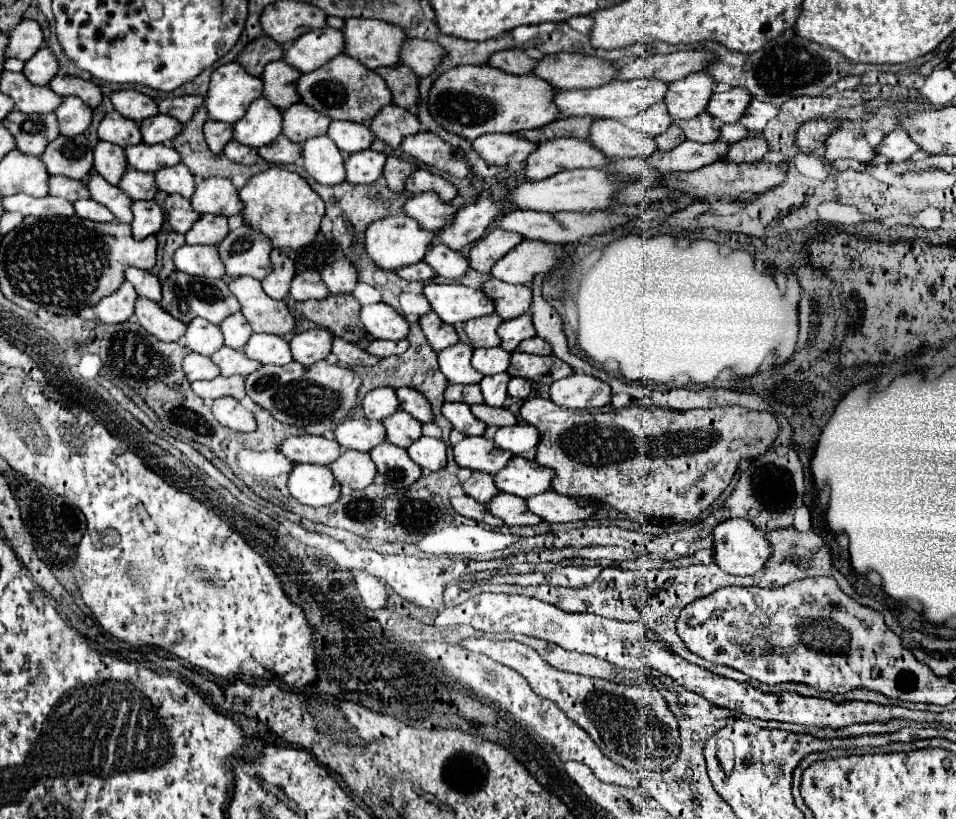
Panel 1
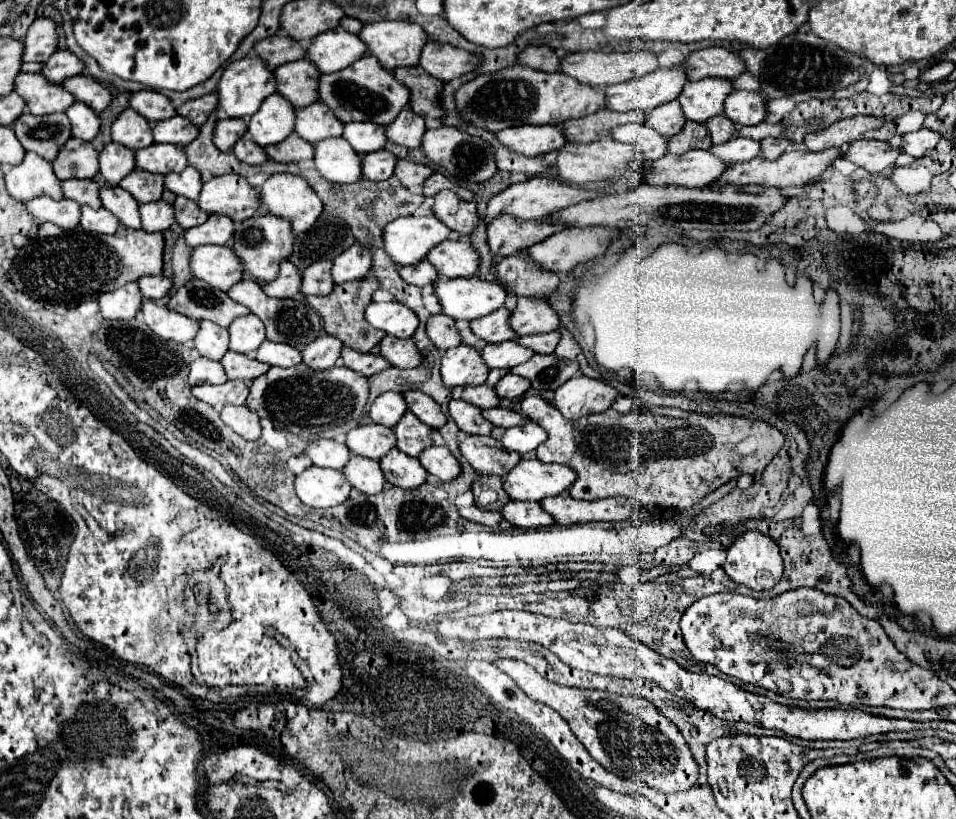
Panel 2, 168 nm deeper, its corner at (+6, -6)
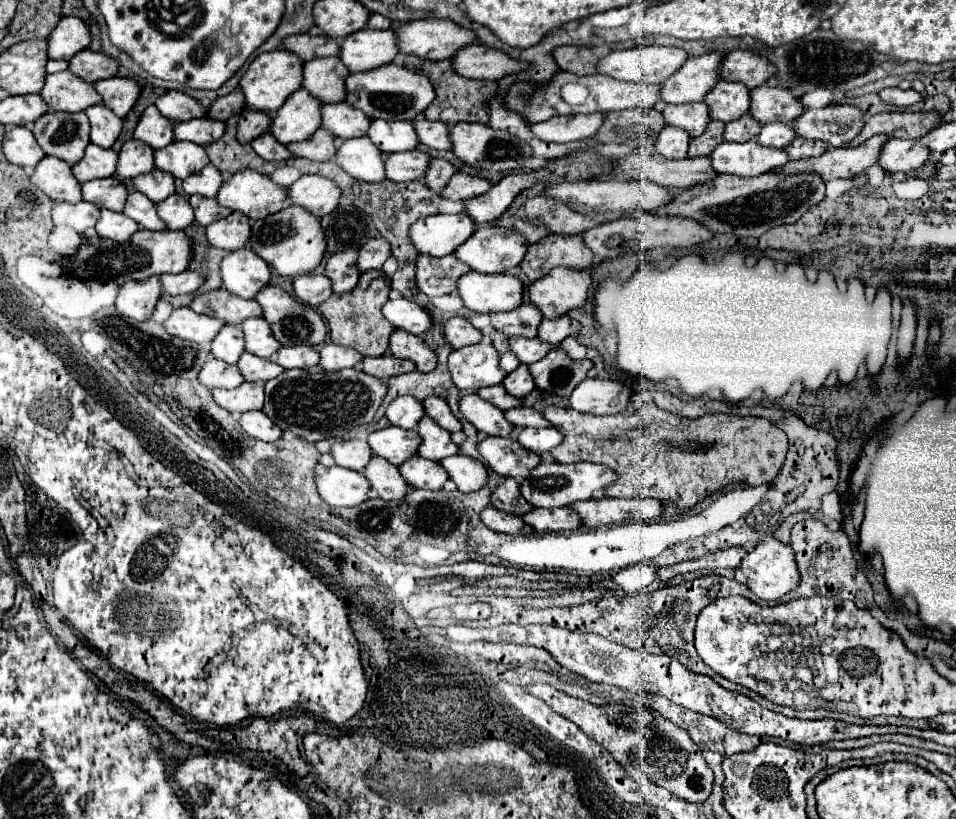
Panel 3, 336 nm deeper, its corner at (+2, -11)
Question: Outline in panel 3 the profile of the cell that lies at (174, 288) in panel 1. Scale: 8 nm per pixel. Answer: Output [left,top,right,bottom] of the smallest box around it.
[190,289,262,325]

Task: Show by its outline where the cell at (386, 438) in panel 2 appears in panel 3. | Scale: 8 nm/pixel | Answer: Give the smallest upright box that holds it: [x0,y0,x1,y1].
[366,427,420,467]

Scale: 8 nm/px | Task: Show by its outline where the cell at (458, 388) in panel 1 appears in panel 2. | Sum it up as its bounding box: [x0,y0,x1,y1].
[452,384,500,408]

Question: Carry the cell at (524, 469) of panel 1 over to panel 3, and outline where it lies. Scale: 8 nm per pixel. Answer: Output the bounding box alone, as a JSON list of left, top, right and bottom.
[520,463,614,507]

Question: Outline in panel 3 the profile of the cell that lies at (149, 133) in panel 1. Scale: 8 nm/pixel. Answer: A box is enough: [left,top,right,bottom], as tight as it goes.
[174,119,224,145]

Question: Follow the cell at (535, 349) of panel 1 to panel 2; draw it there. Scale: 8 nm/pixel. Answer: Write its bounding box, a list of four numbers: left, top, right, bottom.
[518,332,560,354]

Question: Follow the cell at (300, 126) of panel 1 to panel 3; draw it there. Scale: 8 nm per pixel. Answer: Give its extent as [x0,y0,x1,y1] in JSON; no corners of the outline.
[320,103,370,139]

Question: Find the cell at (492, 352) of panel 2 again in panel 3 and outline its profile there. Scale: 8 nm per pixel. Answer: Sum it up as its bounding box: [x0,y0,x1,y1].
[508,337,552,363]

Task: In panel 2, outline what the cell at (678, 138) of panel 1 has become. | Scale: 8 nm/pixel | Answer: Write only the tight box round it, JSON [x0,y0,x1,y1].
[668,120,712,154]

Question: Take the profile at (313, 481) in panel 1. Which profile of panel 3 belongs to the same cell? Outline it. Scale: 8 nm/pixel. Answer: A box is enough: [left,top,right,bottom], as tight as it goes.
[316,465,370,507]

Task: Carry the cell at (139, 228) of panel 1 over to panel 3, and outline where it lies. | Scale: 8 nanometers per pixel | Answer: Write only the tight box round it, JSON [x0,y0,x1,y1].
[156,195,194,231]

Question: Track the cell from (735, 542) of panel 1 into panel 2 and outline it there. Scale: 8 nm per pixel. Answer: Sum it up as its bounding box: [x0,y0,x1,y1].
[724,530,784,590]

